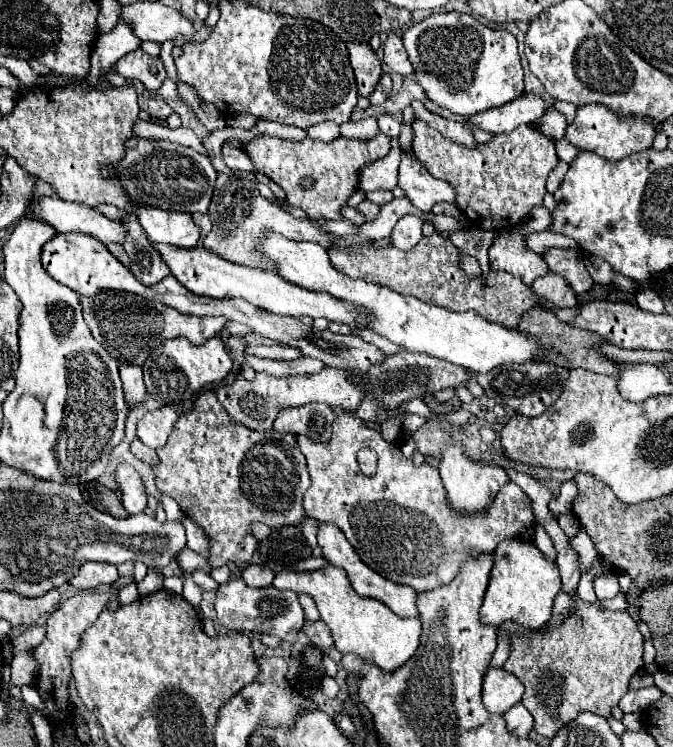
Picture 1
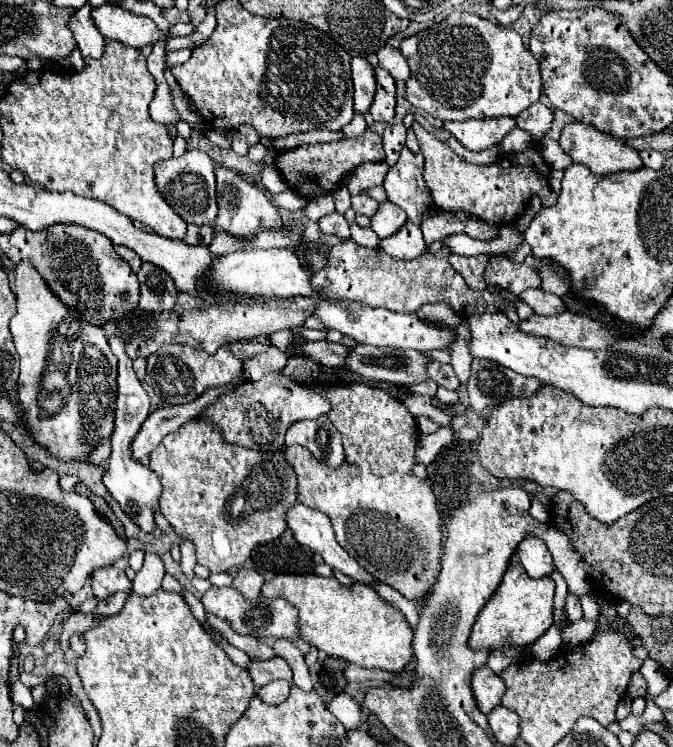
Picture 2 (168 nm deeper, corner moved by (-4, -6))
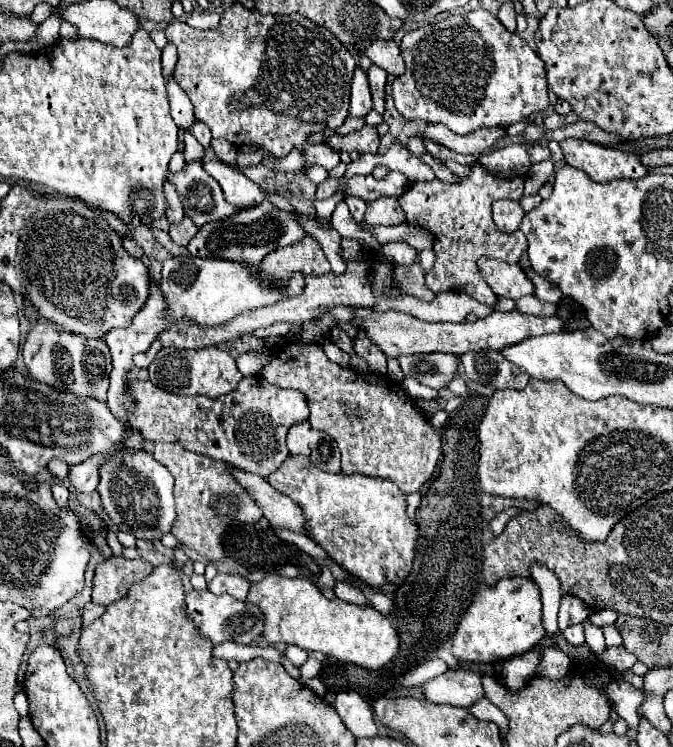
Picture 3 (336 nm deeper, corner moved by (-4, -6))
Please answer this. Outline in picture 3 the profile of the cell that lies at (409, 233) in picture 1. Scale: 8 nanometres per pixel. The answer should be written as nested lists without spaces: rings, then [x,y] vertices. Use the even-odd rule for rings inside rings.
[[[403,242],[385,244],[383,252],[387,254],[389,262],[393,262],[393,264],[413,264],[413,260],[417,256],[417,250],[411,248],[409,244],[403,244]]]

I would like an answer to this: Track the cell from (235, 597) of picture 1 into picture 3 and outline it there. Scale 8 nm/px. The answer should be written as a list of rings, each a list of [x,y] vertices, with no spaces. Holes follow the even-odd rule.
[[[191,590],[185,596],[183,612],[185,612],[185,616],[189,616],[193,620],[199,634],[205,636],[213,646],[217,646],[217,644],[221,644],[225,640],[239,642],[239,644],[251,644],[263,632],[263,614],[261,614],[261,610],[257,606],[249,604],[249,602],[235,600],[229,594],[215,596],[209,590],[205,590],[205,592]]]

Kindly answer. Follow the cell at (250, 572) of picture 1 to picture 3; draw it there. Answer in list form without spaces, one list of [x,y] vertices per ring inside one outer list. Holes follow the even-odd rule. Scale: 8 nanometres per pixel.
[[[217,574],[211,582],[209,582],[209,590],[213,594],[229,594],[237,600],[245,600],[247,592],[249,592],[249,580],[239,576],[239,574]]]

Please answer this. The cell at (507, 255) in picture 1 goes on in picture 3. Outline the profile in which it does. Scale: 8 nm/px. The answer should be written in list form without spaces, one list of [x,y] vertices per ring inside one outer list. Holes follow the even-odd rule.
[[[481,258],[477,264],[481,276],[499,298],[517,300],[525,294],[533,294],[533,284],[519,264],[507,264],[491,258]]]

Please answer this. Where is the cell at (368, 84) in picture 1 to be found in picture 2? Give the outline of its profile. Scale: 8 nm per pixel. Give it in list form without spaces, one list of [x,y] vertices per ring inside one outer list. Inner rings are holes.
[[[365,58],[351,60],[351,74],[355,84],[355,110],[359,114],[367,112],[375,96],[375,72]]]

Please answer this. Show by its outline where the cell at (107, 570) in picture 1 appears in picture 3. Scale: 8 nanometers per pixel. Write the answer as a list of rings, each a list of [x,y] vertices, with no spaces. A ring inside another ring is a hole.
[[[111,556],[105,562],[101,562],[95,568],[93,578],[93,602],[109,606],[115,600],[121,600],[127,596],[133,582],[143,580],[151,574],[151,562],[137,558],[137,560],[125,560]]]

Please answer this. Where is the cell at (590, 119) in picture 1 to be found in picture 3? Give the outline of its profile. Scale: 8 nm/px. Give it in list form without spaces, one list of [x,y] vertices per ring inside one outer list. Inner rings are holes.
[[[567,138],[561,142],[561,150],[569,166],[587,172],[595,182],[611,182],[617,178],[637,180],[647,174],[647,168],[635,154],[593,144],[589,140]]]

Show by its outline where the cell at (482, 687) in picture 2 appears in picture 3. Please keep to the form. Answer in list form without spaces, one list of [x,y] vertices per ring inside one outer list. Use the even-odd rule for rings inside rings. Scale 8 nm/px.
[[[447,670],[445,674],[421,684],[425,698],[433,704],[449,704],[469,708],[483,698],[481,674],[471,670]]]

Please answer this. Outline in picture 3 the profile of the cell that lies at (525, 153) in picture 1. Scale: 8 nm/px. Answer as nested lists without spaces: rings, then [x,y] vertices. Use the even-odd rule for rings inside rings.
[[[475,164],[471,174],[461,178],[459,184],[445,184],[439,178],[431,182],[413,182],[409,184],[407,192],[399,196],[399,204],[407,216],[407,224],[421,226],[429,232],[433,232],[435,242],[435,264],[431,272],[425,276],[425,284],[437,294],[443,290],[459,290],[465,292],[467,296],[475,298],[481,304],[493,306],[497,302],[497,296],[491,296],[491,292],[483,292],[475,296],[471,292],[471,282],[477,284],[479,280],[473,280],[471,276],[477,272],[477,258],[499,258],[503,262],[519,262],[523,252],[491,252],[485,250],[485,244],[491,242],[501,242],[501,232],[493,224],[491,218],[491,204],[499,198],[509,198],[509,200],[521,200],[523,196],[523,178],[517,176],[513,180],[503,180],[493,174],[489,174],[481,164]]]

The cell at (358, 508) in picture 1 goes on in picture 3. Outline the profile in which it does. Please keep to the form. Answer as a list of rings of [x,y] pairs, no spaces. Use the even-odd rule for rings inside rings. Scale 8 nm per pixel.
[[[289,456],[267,480],[275,490],[289,496],[295,504],[301,506],[305,522],[307,522],[305,524],[307,536],[317,546],[321,546],[327,552],[327,556],[333,562],[337,562],[341,568],[359,576],[371,586],[383,586],[385,582],[393,582],[393,580],[403,582],[409,576],[413,558],[415,558],[419,528],[407,518],[405,494],[395,484],[391,484],[389,480],[369,478],[363,474],[351,474],[351,476],[329,474],[309,464],[309,460],[303,456]]]

